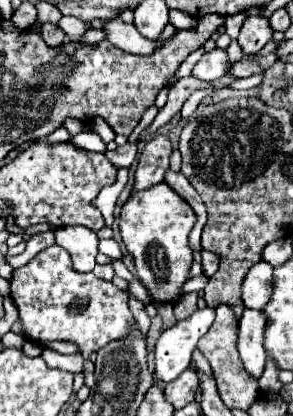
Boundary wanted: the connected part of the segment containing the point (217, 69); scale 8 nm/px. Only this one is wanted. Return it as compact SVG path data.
M216 48L212 52L206 52L198 60L198 64L194 66L194 70L192 70L190 76L198 78L198 80L204 80L204 82L212 82L212 80L218 80L218 78L224 76L226 64L228 64L226 52L220 50L220 48Z

